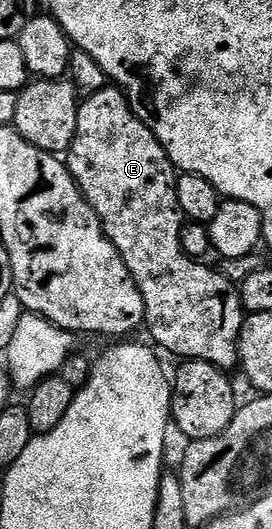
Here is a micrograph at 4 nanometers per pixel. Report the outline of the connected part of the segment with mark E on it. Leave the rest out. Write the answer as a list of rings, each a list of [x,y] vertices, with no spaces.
[[[106,85],[93,96],[80,100],[75,141],[67,152],[67,166],[77,182],[77,188],[85,194],[85,200],[101,218],[105,236],[113,242],[119,257],[137,283],[145,306],[144,326],[149,327],[149,335],[154,339],[152,342],[162,352],[165,350],[178,355],[178,360],[198,359],[226,373],[232,372],[232,367],[236,368],[239,363],[237,342],[247,314],[241,305],[238,284],[232,283],[216,266],[208,267],[208,262],[192,259],[183,253],[183,216],[177,200],[178,172],[155,133],[151,133],[151,129],[147,129],[147,125],[135,117],[129,99],[120,87]]]

